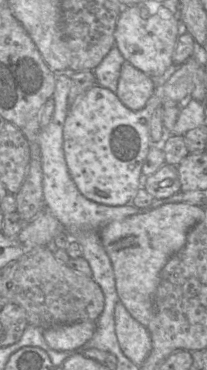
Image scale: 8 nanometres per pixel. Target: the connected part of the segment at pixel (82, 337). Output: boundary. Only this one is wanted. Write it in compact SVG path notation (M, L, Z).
M80 322L42 328L49 347L56 351L71 351L81 348L96 330L96 322Z

